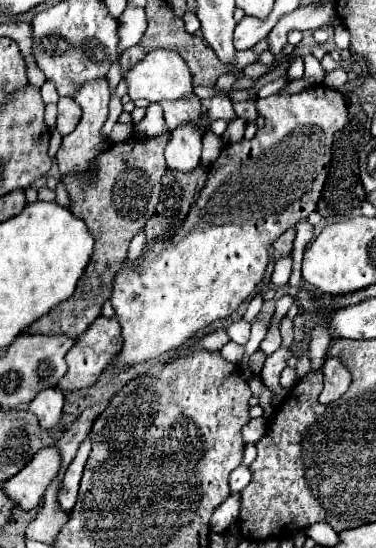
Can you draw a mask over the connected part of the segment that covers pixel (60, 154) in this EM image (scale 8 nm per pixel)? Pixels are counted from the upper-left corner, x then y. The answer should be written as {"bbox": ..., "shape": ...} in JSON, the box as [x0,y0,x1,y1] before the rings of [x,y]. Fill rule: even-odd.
{"bbox":[56,80,109,184],"shape":[[[97,80],[97,82],[87,82],[75,96],[75,102],[83,108],[83,118],[79,126],[71,134],[63,137],[60,149],[56,154],[57,164],[61,176],[77,176],[79,180],[93,184],[95,182],[95,160],[101,154],[103,144],[107,138],[103,136],[101,128],[107,120],[107,102],[109,102],[109,86],[107,80]]]}

